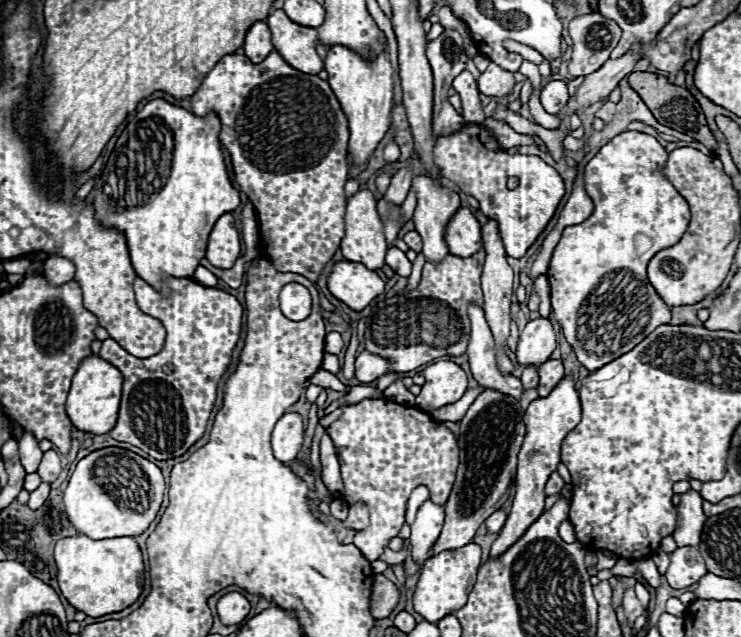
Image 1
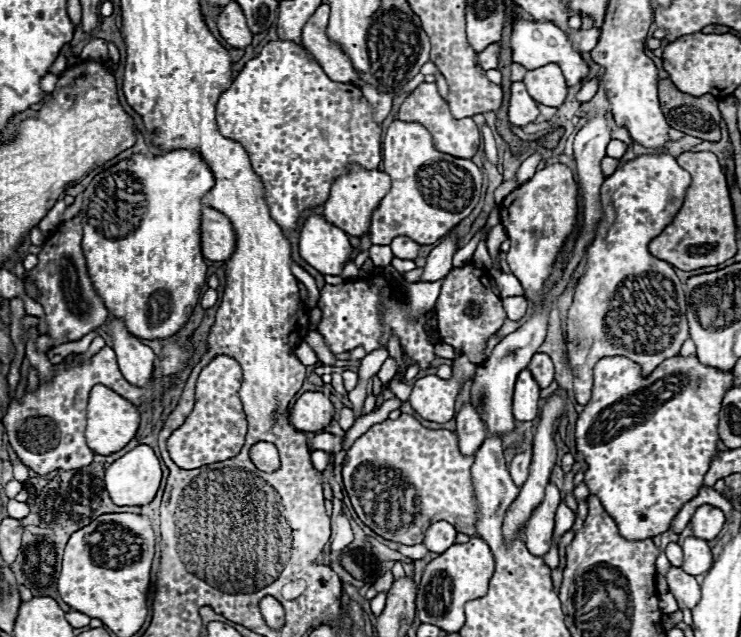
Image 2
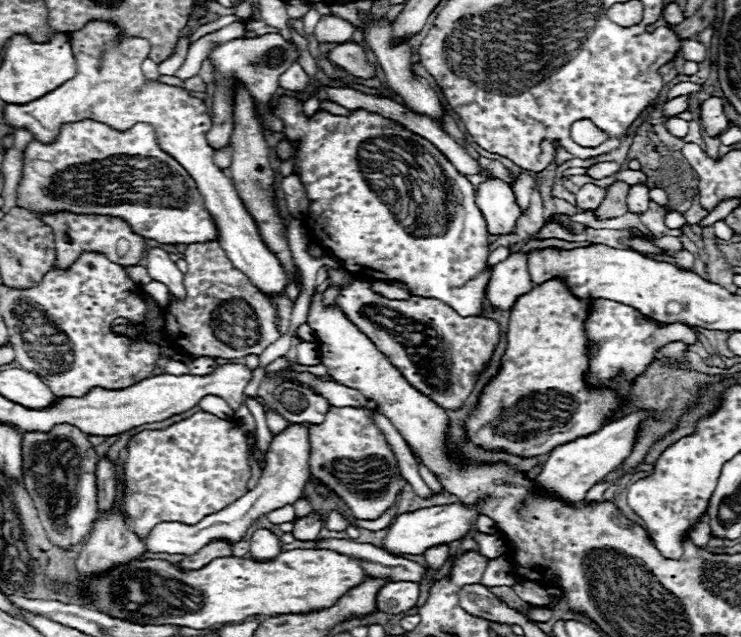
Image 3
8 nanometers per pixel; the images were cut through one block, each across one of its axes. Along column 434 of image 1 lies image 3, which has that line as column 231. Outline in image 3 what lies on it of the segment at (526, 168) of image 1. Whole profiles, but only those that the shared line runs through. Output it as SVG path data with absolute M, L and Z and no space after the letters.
M228 144L228 146L224 146L222 150L214 150L214 164L218 166L218 168L222 168L222 170L226 170L230 164L232 164L232 146Z

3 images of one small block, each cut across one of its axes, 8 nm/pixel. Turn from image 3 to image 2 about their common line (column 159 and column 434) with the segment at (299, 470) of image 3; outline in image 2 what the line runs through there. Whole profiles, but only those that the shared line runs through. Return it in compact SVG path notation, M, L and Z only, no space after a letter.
M436 522L428 528L426 532L426 538L424 538L424 546L430 550L430 552L436 552L436 554L442 554L446 552L446 548L450 548L454 542L456 542L456 528L448 522Z

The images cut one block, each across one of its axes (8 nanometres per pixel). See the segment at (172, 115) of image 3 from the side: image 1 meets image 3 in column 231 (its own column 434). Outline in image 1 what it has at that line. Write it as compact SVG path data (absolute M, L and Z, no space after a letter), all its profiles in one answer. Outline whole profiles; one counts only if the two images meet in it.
M418 174L414 176L412 180L412 190L418 198L418 204L416 204L416 212L414 212L414 224L416 224L416 232L422 236L422 242L424 242L424 248L422 248L422 254L426 256L426 260L442 260L444 256L448 256L448 246L444 242L444 230L446 230L446 224L450 222L450 218L454 216L454 212L460 208L460 198L456 192L452 192L450 188L438 184L434 178L430 178L428 174Z

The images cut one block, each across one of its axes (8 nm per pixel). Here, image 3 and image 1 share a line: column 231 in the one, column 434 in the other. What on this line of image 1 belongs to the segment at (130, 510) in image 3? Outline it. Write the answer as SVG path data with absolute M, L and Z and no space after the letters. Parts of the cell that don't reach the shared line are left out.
M364 398L362 402L354 406L344 406L342 416L332 422L326 432L330 434L336 456L340 460L340 470L342 470L342 480L344 480L344 502L364 502L370 510L370 526L366 530L360 530L354 538L354 544L360 548L360 552L370 560L378 560L382 554L384 546L388 546L388 540L398 536L402 524L404 524L404 514L406 514L406 504L416 486L426 486L430 492L430 500L434 504L446 504L448 494L452 490L452 484L456 480L456 468L458 468L458 438L450 428L444 424L436 422L430 418L430 414L418 410L418 408L408 408L402 404L396 404L392 400L380 398Z

